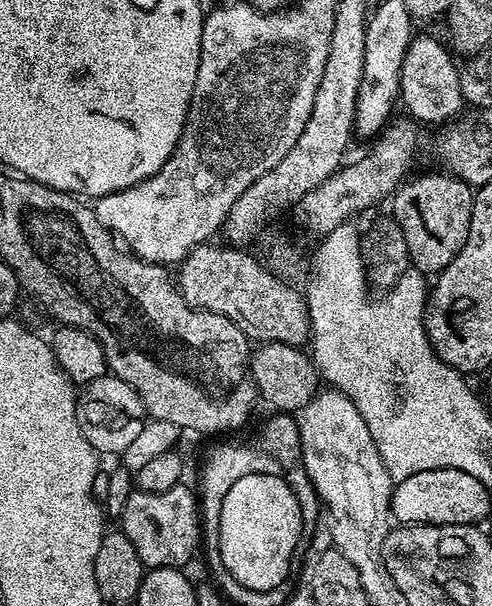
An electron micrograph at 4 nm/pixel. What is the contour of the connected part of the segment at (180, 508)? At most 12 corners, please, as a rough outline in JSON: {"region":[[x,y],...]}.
{"region":[[181,482],[133,490],[121,531],[144,569],[182,569],[201,513]]}

